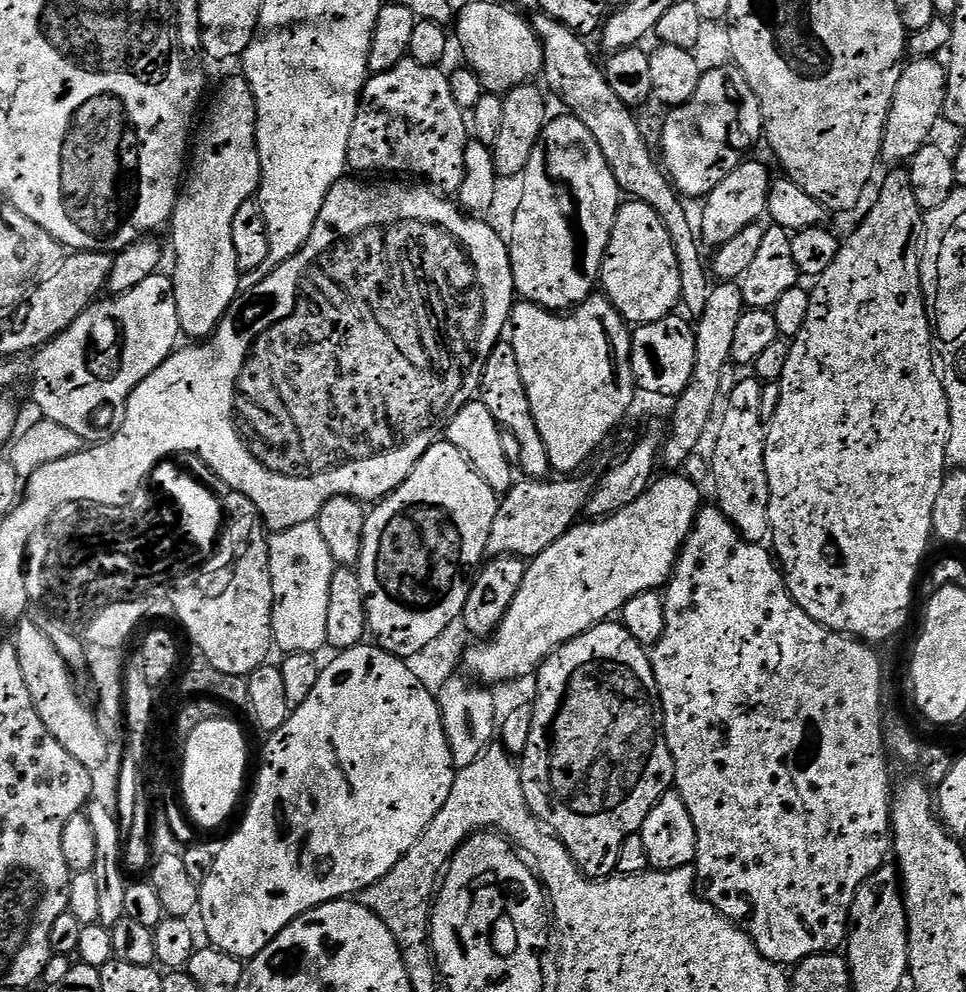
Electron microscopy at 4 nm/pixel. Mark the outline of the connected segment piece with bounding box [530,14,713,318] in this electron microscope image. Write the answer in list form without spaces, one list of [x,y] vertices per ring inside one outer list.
[[[536,14],[530,20],[536,37],[540,40],[544,67],[542,80],[548,83],[547,91],[557,96],[565,104],[567,111],[578,122],[583,122],[586,130],[594,134],[594,142],[602,149],[606,157],[606,166],[610,166],[614,180],[623,195],[649,204],[663,220],[670,242],[673,243],[674,254],[678,259],[679,281],[682,285],[680,301],[691,314],[698,318],[706,310],[707,299],[712,293],[712,282],[705,263],[700,256],[700,242],[692,221],[682,203],[683,199],[672,187],[664,170],[660,167],[655,153],[652,152],[634,118],[635,113],[618,98],[614,90],[610,90],[610,82],[606,82],[603,67],[592,58],[592,52],[574,28],[567,28],[562,22],[543,14]]]

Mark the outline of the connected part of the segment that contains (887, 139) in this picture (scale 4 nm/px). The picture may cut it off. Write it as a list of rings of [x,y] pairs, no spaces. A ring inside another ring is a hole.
[[[922,56],[907,61],[898,78],[898,86],[894,89],[894,102],[890,102],[890,114],[886,118],[886,130],[880,146],[880,160],[888,166],[900,166],[912,159],[912,156],[922,150],[924,144],[929,143],[932,131],[936,123],[941,123],[944,114],[944,103],[946,102],[946,82],[948,81],[947,67],[939,59]]]

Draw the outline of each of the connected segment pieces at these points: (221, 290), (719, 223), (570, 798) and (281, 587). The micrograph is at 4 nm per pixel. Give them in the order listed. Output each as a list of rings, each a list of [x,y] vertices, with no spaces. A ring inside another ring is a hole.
[[[236,74],[220,84],[212,105],[203,113],[204,125],[199,125],[190,148],[190,163],[182,180],[180,195],[172,211],[170,233],[172,248],[176,251],[176,265],[170,269],[174,286],[174,302],[178,306],[180,331],[185,337],[193,336],[196,342],[203,341],[216,331],[218,322],[241,291],[240,277],[236,267],[234,242],[232,241],[232,223],[238,206],[253,199],[260,191],[260,159],[256,145],[256,103],[248,81],[243,75]]]
[[[753,158],[745,159],[743,164],[739,164],[734,171],[726,174],[718,186],[710,195],[703,197],[704,209],[700,212],[700,224],[698,220],[698,236],[706,245],[709,244],[712,250],[721,248],[730,238],[737,234],[742,234],[746,226],[757,223],[768,210],[768,194],[770,191],[770,175]]]
[[[605,622],[596,624],[590,630],[578,634],[561,648],[555,648],[549,656],[541,662],[535,673],[536,700],[531,701],[534,714],[534,726],[530,726],[530,742],[526,742],[524,755],[519,757],[520,781],[522,794],[526,794],[526,806],[536,815],[536,819],[556,836],[570,850],[576,865],[584,871],[589,880],[607,880],[616,872],[618,866],[618,850],[622,850],[622,842],[628,836],[635,836],[640,827],[646,822],[646,814],[654,810],[654,806],[667,792],[673,791],[676,782],[674,758],[670,754],[670,746],[664,737],[664,711],[660,701],[660,691],[654,678],[654,670],[649,653],[645,645],[632,637],[630,630],[626,630],[619,622]]]
[[[315,522],[310,524],[299,524],[298,526],[290,526],[281,532],[272,532],[268,536],[268,553],[270,554],[270,578],[274,586],[274,606],[272,607],[272,638],[277,649],[281,648],[281,653],[291,654],[294,652],[310,652],[313,654],[319,653],[319,648],[322,649],[327,645],[326,638],[326,606],[330,604],[330,578],[337,570],[337,563],[334,557],[330,554],[330,549],[326,546],[326,542],[322,539],[322,530],[318,530]]]

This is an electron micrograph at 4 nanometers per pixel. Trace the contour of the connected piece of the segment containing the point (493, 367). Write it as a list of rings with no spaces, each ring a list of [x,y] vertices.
[[[501,342],[494,346],[490,358],[486,358],[486,366],[482,370],[478,398],[494,414],[494,422],[514,438],[518,438],[518,468],[529,480],[545,479],[552,472],[550,454],[546,454],[546,444],[538,434],[538,426],[534,422],[534,414],[530,410],[530,398],[526,398],[526,386],[522,382],[522,374],[518,370],[518,358],[514,358],[511,343]]]

